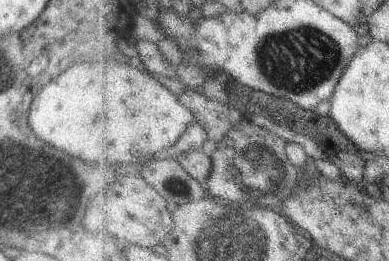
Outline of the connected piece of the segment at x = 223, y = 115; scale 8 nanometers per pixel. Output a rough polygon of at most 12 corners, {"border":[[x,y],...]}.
{"border":[[201,91],[179,96],[220,144],[244,114]]}

